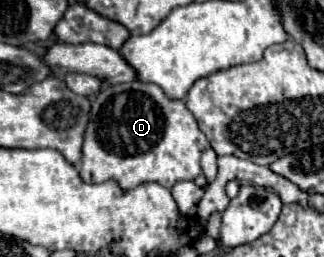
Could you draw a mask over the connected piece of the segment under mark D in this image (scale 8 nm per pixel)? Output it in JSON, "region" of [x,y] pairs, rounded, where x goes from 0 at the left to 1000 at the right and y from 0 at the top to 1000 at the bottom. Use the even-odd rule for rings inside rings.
{"region":[[[454,319],[324,335],[281,412],[244,677],[269,716],[355,700],[380,747],[398,747],[454,708],[485,708],[528,739],[546,708],[602,700],[620,677],[620,599],[645,576],[645,545],[614,506],[608,467],[596,459],[571,389],[528,389],[491,335]]]}

